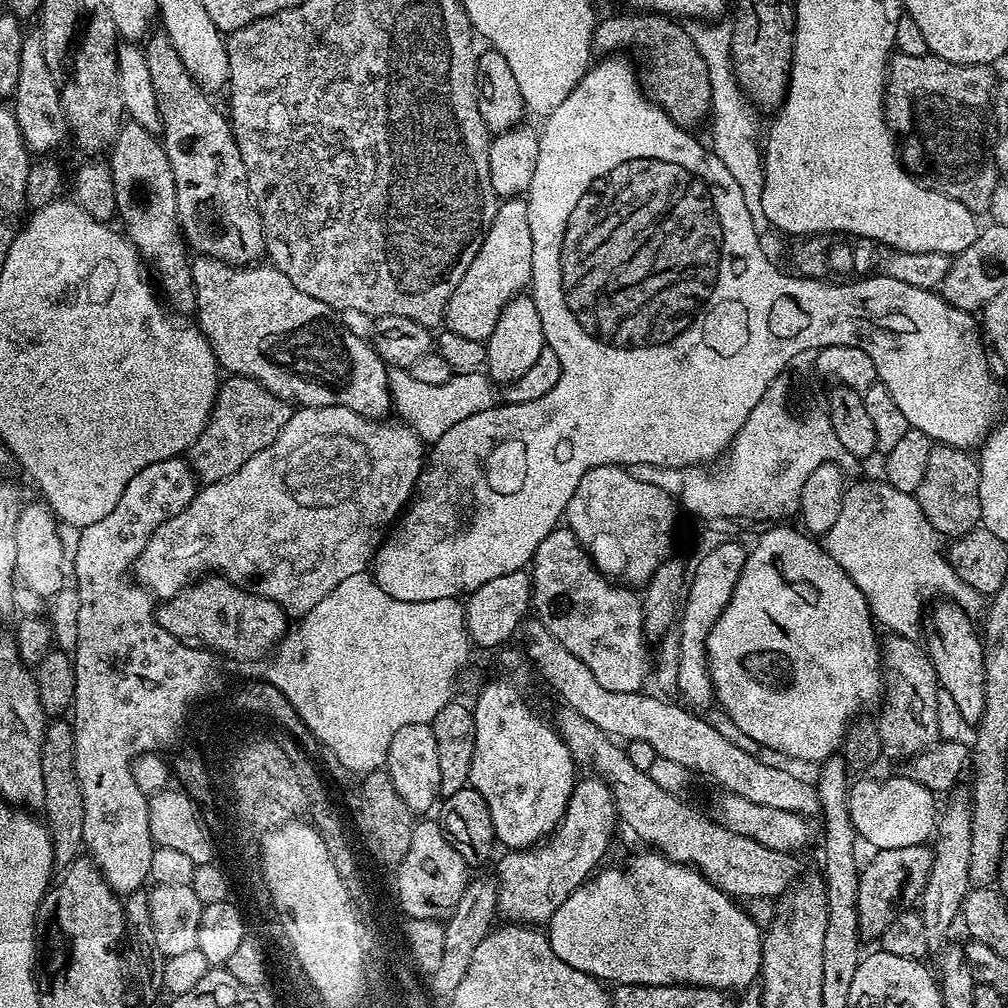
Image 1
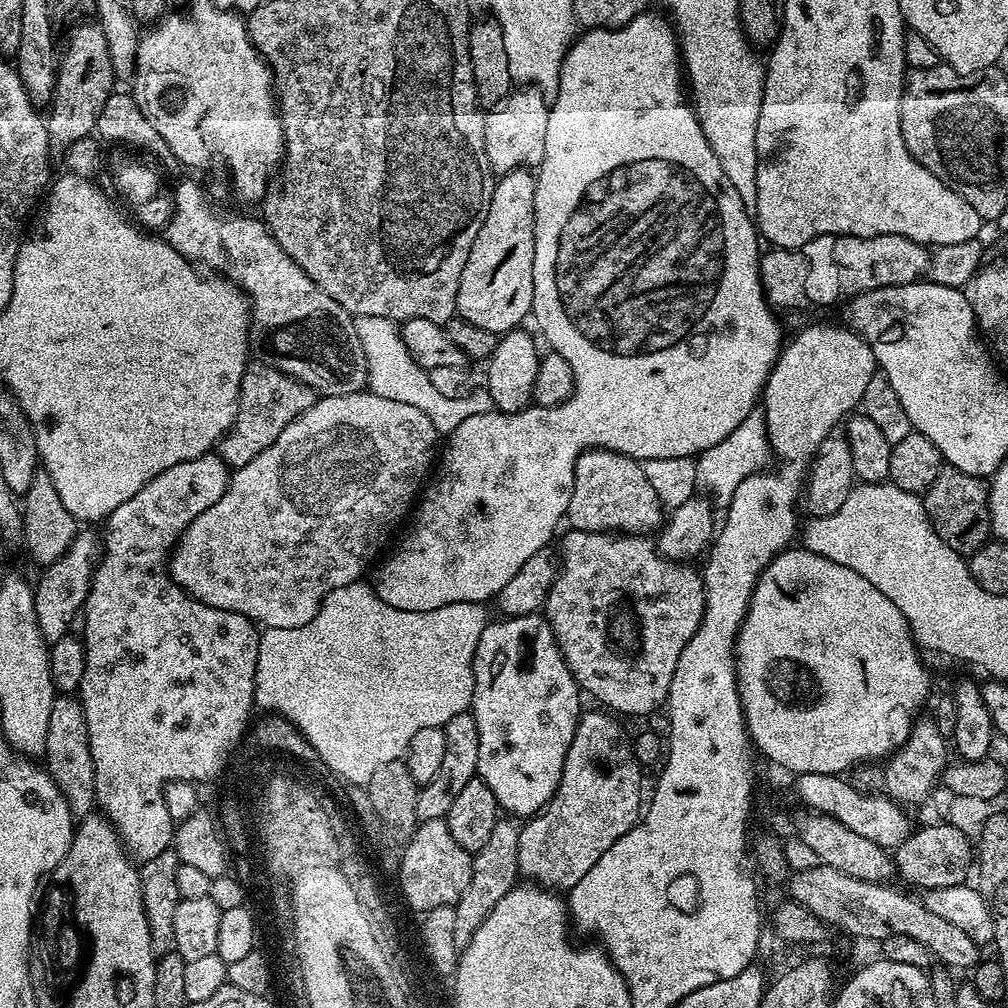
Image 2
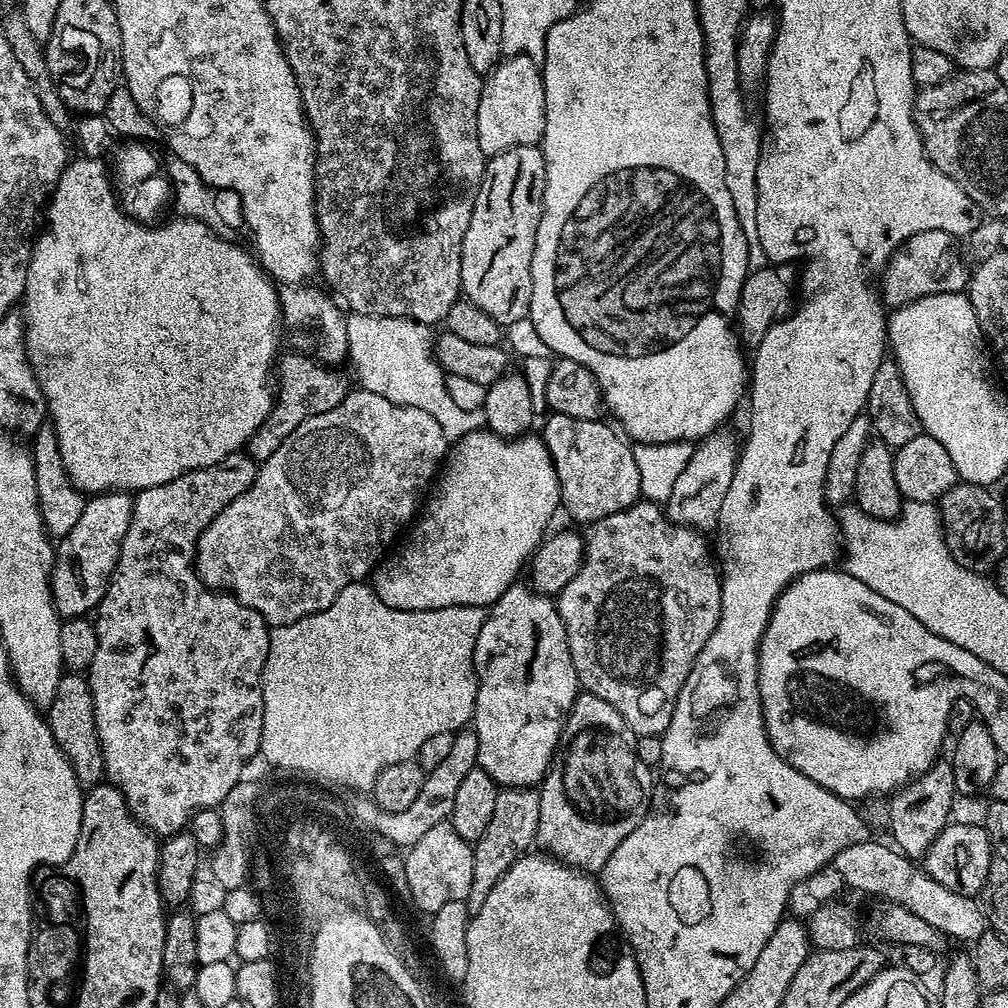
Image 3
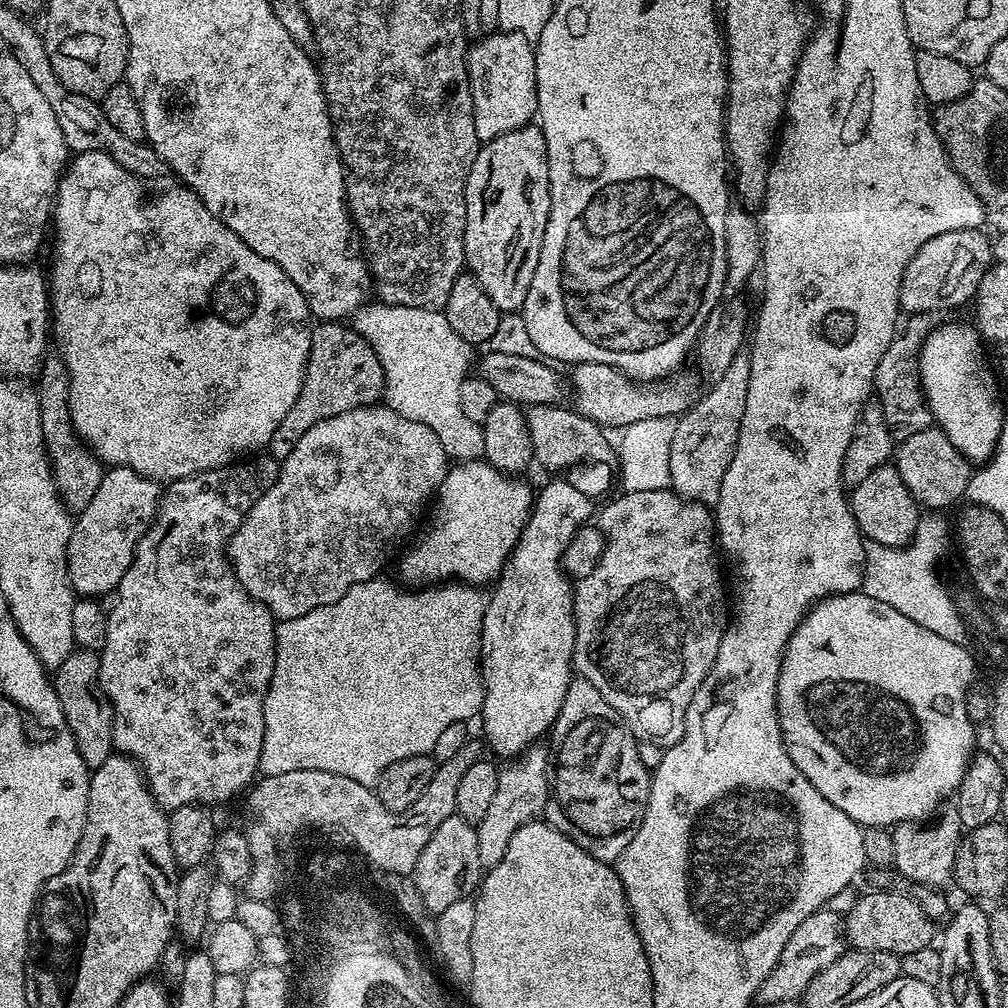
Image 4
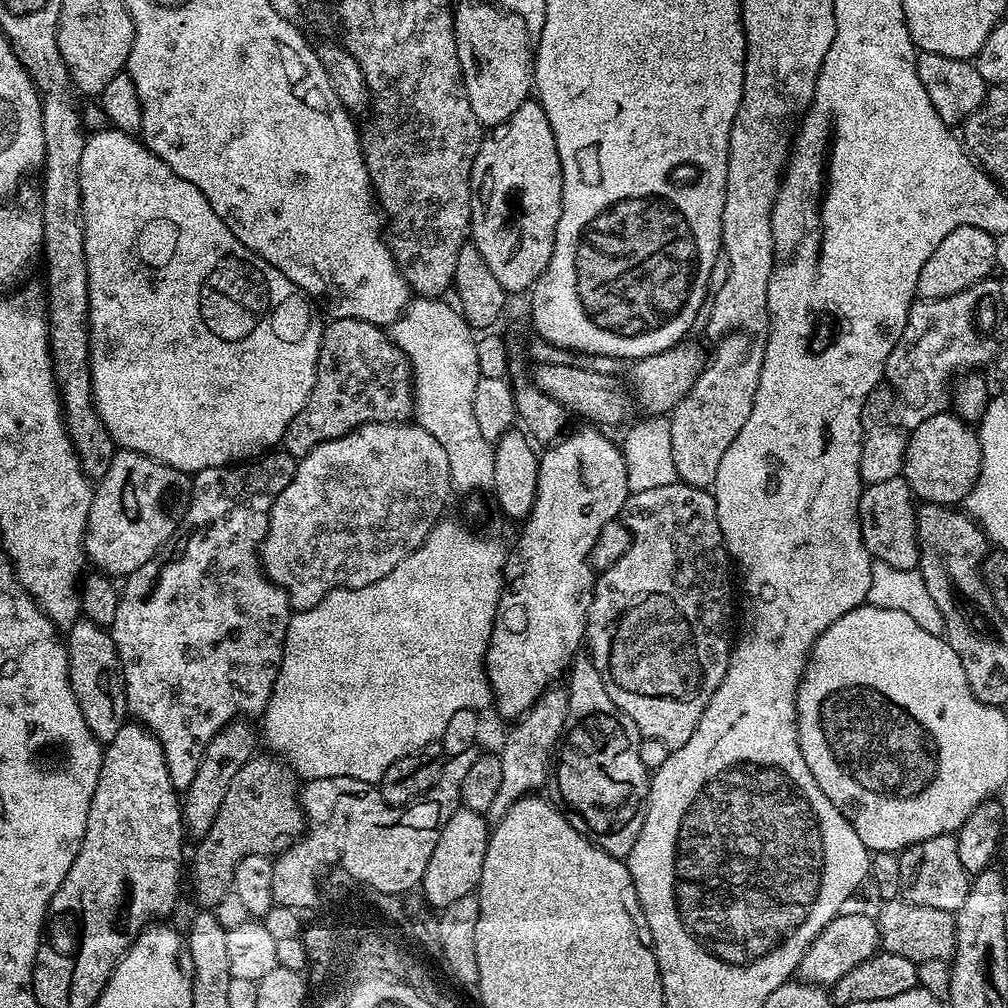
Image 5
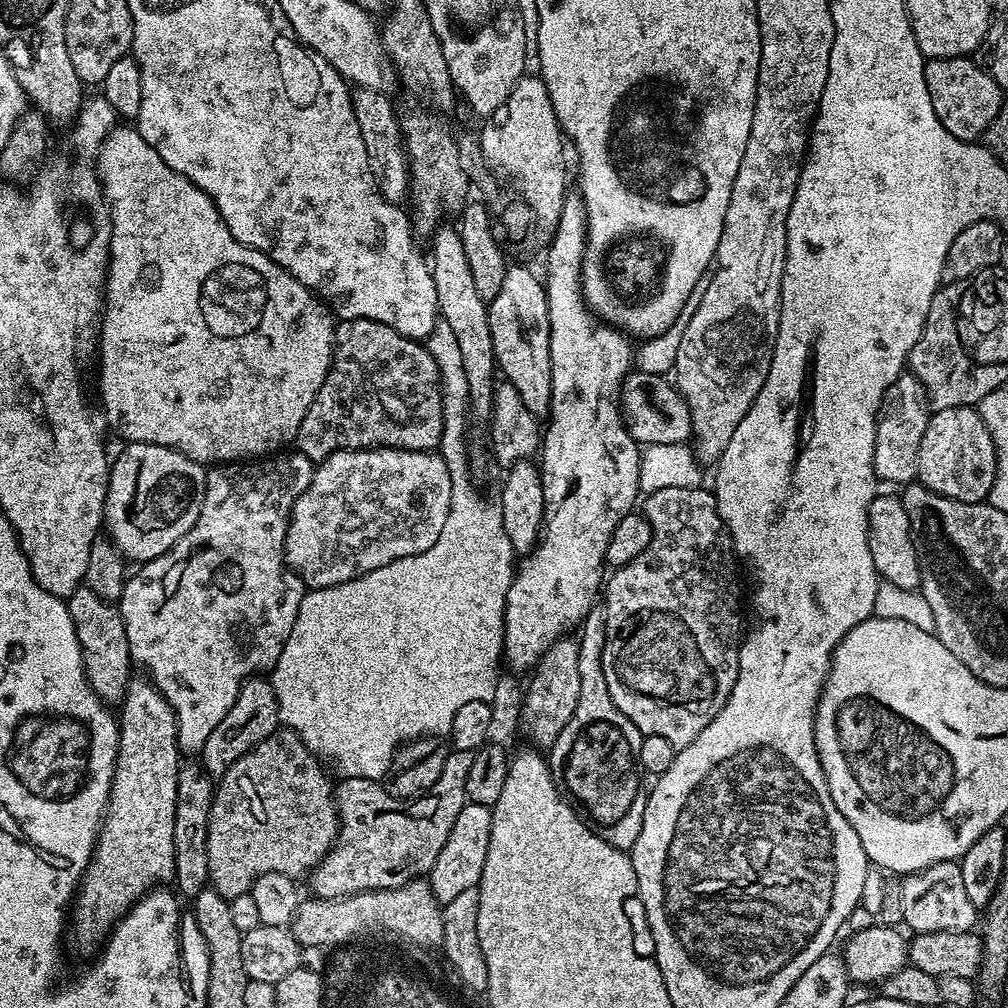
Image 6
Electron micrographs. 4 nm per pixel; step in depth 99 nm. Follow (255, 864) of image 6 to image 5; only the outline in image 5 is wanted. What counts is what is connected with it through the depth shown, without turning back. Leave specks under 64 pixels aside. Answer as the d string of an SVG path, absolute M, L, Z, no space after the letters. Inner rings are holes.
M257 754L247 760L234 774L214 826L199 837L196 853L191 853L191 895L204 910L215 909L222 898L232 891L232 879L238 862L247 856L275 857L305 831L306 817L300 806L298 777L283 760L275 755Z

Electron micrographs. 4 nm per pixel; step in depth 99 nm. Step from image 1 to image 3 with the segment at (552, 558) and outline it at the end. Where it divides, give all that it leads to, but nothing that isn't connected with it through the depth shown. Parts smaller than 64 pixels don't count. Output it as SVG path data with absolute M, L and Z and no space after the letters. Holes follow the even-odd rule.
M641 499L639 502L632 504L624 512L615 512L606 518L598 518L594 523L587 525L582 532L584 538L584 561L578 570L578 574L574 574L574 578L570 578L570 582L566 582L566 586L561 590L559 596L555 597L556 609L562 618L562 622L566 626L566 638L570 646L570 658L574 658L574 670L576 677L580 679L581 689L585 692L593 692L598 698L602 698L606 702L610 702L610 706L614 706L614 710L618 710L618 714L622 714L622 718L626 718L626 722L632 728L637 736L659 736L663 737L665 730L670 726L670 718L674 714L674 706L678 702L678 694L682 690L682 686L686 682L686 678L690 674L690 670L696 665L698 654L702 654L702 650L706 646L706 638L710 638L710 634L714 634L714 626L718 626L718 618L722 610L722 590L720 589L720 573L718 571L717 561L714 559L713 549L706 541L705 533L697 532L696 529L688 527L686 524L676 524L667 511L661 505L652 503L651 500Z

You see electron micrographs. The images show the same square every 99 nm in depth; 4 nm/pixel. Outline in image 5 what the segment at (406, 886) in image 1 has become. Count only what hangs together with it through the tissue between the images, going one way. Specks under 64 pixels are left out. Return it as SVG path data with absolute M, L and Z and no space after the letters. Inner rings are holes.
M461 806L442 826L442 834L438 834L438 846L434 846L434 854L430 854L430 862L426 862L426 874L422 881L422 896L433 909L443 910L450 902L458 902L458 898L473 895L479 889L482 878L482 862L486 862L486 846L490 835L490 824L481 813Z

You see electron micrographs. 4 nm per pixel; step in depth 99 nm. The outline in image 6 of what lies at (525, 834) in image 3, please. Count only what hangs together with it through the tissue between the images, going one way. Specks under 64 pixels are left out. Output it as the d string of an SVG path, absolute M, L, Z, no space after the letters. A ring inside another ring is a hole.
M561 638L541 654L536 663L532 681L524 692L524 709L520 712L520 724L528 735L529 745L540 750L551 749L553 742L562 734L566 722L570 722L570 714L574 714L574 706L578 706L578 646L579 639Z

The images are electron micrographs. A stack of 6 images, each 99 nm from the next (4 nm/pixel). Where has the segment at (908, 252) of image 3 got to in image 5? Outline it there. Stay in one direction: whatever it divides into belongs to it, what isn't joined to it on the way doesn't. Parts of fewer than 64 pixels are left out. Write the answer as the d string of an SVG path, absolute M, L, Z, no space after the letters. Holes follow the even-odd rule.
M958 226L958 230L950 230L942 242L938 242L938 250L926 258L926 266L922 266L922 274L918 274L916 294L922 300L937 300L958 294L980 280L987 280L996 268L996 237L991 236L985 228L978 226Z

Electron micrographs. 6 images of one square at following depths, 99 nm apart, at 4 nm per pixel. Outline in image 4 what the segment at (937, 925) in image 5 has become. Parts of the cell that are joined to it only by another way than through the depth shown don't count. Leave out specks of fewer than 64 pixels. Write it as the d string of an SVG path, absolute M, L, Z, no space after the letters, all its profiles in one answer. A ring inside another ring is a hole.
M872 890L876 892L868 892L865 896L860 896L856 901L852 904L852 909L847 913L846 911L842 916L842 931L844 933L844 939L846 941L847 947L849 949L858 951L858 952L889 952L890 954L894 954L895 956L905 956L906 954L914 954L914 950L922 950L923 948L933 947L934 937L937 935L938 928L937 925L928 917L926 914L926 910L922 910L920 906L919 899L915 895L907 896L904 892L880 892L884 890Z

